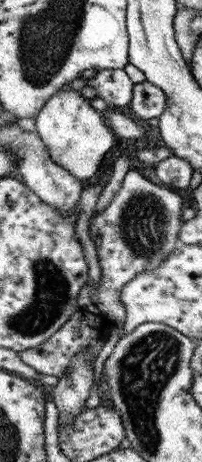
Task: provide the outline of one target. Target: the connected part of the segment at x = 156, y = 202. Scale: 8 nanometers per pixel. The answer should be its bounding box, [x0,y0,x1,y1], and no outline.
[17,168,183,378]

